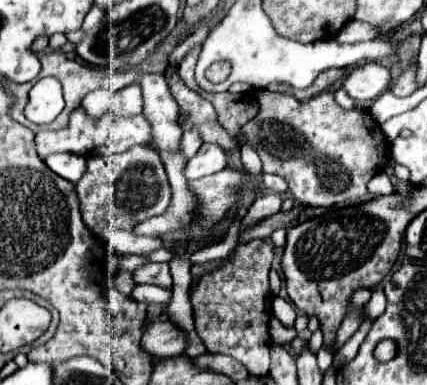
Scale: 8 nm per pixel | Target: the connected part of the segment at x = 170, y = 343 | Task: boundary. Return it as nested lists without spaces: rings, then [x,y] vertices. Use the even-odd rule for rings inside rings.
[[[170,319],[152,323],[142,337],[142,345],[148,353],[160,353],[160,357],[182,355],[188,347],[188,335]]]

